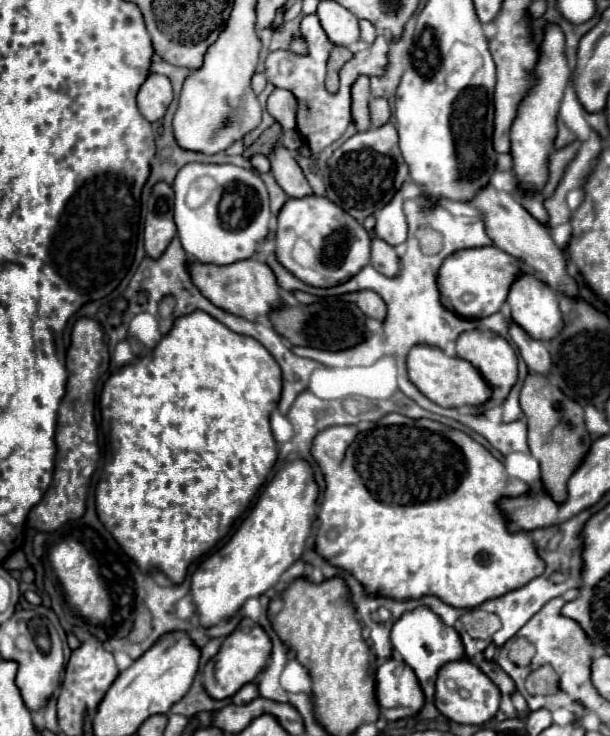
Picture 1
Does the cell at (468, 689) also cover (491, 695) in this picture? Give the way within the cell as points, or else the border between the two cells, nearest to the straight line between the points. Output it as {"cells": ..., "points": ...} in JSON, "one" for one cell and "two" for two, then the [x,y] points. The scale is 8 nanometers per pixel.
{"cells":"one","points":[[481,682]]}

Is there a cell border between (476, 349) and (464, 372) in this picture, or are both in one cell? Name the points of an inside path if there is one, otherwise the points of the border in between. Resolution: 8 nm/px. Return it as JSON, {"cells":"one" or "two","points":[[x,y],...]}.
{"cells":"two","points":[[455,355],[458,358],[462,358],[462,360],[470,362],[480,372],[486,384],[490,387],[490,399],[475,407]]}

